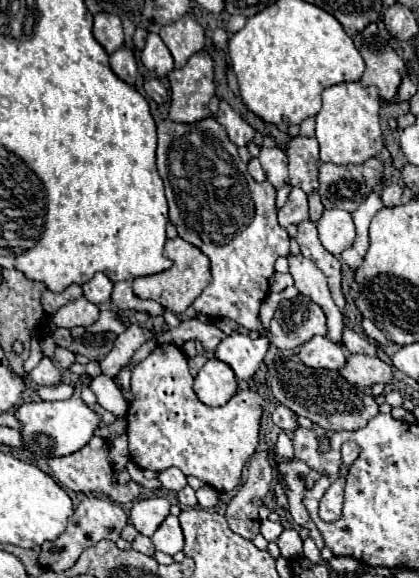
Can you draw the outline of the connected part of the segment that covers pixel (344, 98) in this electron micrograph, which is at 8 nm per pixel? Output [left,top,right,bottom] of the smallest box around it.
[316,82,384,164]

